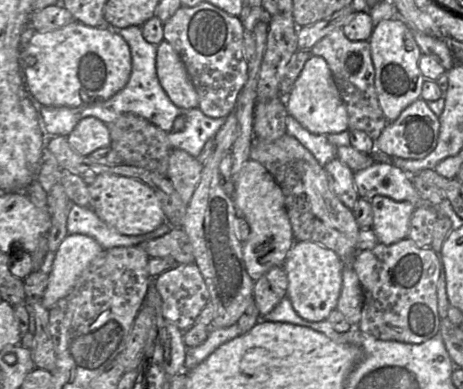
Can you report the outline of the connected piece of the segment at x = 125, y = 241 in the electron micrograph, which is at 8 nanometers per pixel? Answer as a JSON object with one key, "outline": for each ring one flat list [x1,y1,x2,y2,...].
{"outline":[[73,204,67,220,67,232,83,234,94,238,103,249,114,247,127,247,163,236,171,230,172,226,165,222,154,231,144,235,123,235,111,228,105,221,97,216,90,207,81,207]]}

